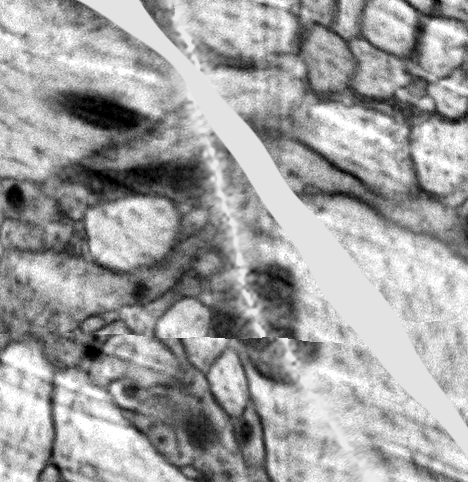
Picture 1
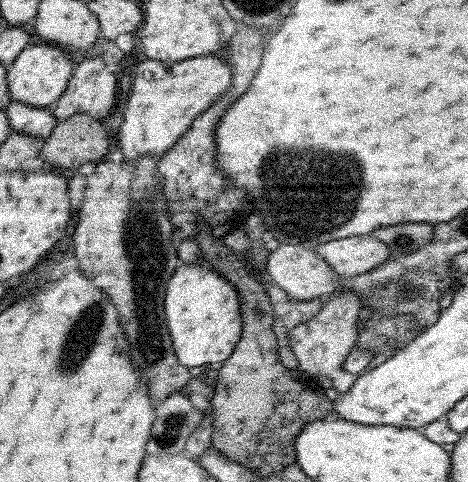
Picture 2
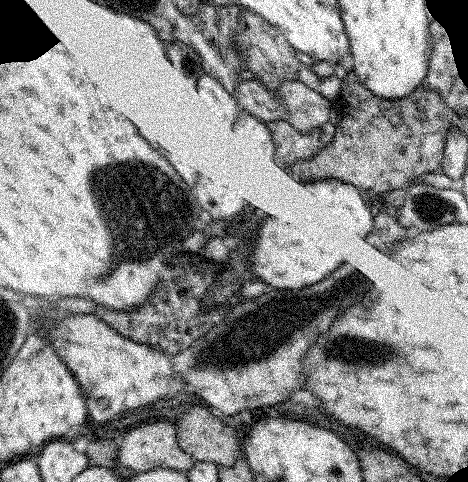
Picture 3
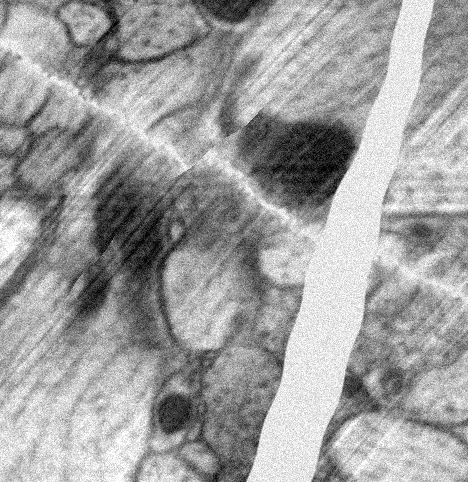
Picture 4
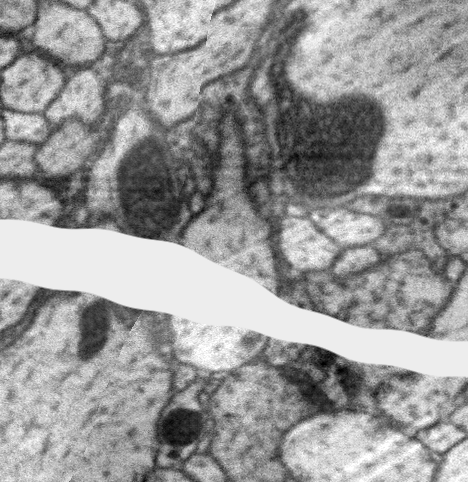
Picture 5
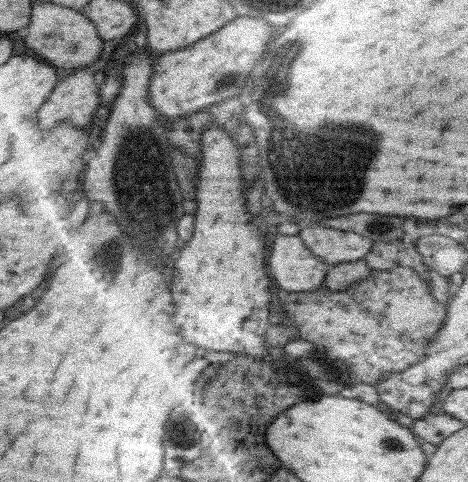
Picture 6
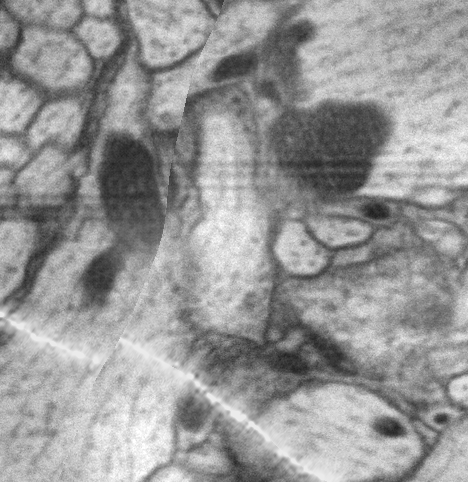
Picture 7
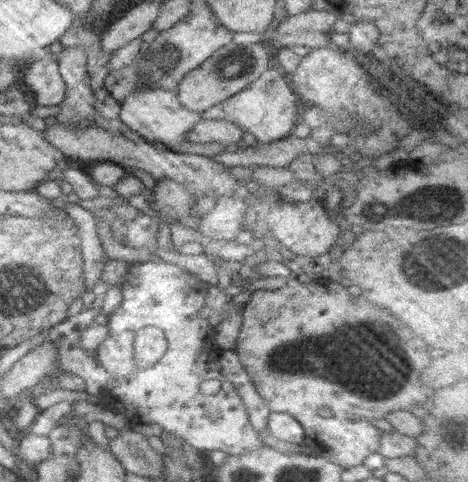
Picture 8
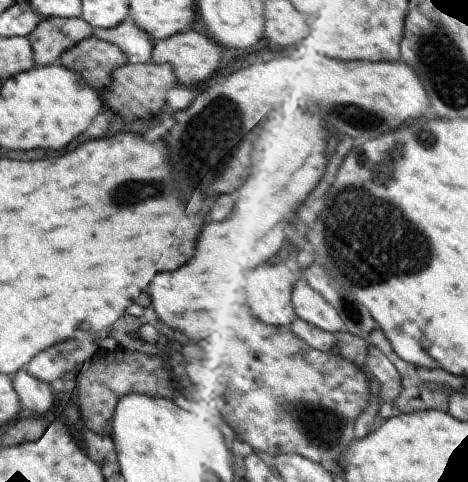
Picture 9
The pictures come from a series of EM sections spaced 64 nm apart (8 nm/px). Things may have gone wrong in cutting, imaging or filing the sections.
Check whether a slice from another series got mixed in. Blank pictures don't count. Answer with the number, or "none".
8

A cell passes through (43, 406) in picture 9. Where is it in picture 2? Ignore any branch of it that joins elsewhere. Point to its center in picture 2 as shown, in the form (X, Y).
(233, 475)

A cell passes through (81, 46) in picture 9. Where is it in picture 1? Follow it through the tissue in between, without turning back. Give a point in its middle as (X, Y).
(321, 2)

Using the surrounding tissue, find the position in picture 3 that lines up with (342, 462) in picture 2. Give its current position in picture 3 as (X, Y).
(397, 42)

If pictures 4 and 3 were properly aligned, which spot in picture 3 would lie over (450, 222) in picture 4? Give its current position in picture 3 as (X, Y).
(170, 42)

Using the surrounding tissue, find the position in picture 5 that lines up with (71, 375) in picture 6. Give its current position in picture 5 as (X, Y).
(58, 401)

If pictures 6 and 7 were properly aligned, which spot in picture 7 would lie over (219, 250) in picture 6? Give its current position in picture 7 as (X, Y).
(221, 236)

